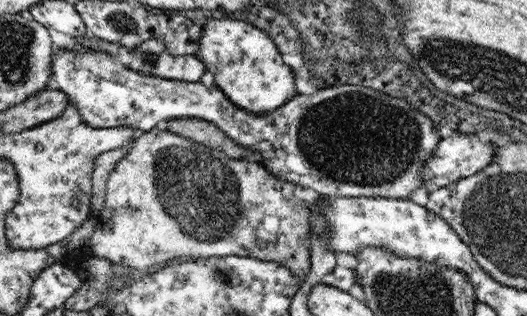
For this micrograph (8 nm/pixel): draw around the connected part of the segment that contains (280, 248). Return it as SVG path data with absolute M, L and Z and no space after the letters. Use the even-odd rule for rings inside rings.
M154 127L147 132L139 132L128 152L115 163L108 173L105 182L104 208L96 217L97 222L94 224L94 229L91 231L86 245L94 255L105 257L112 264L121 263L123 266L131 267L135 275L145 273L150 265L162 265L162 263L173 261L176 257L195 259L197 257L238 256L279 263L290 270L293 276L297 277L300 285L308 277L310 271L309 259L310 249L312 248L310 237L312 235L309 233L309 213L311 209L302 200L294 197L292 194L294 186L296 186L296 183L290 183L289 180L278 179L276 175L272 175L268 168L260 162L250 162L249 159L230 159L227 155L213 148L194 143L193 140L186 139L173 132L158 130Z

